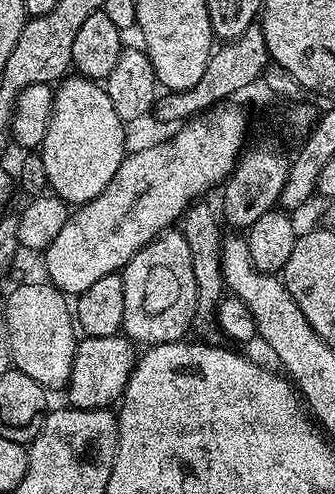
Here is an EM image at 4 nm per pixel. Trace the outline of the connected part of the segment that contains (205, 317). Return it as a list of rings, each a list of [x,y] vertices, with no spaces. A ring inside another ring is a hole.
[[[199,199],[187,207],[180,218],[180,231],[188,243],[188,251],[192,251],[192,271],[196,274],[196,311],[194,312],[193,332],[203,342],[214,343],[220,334],[216,324],[218,305],[222,302],[226,284],[222,274],[222,239],[223,230],[218,230],[219,218]]]

